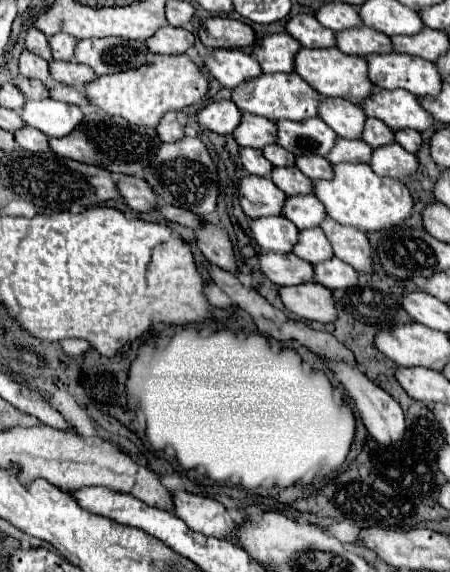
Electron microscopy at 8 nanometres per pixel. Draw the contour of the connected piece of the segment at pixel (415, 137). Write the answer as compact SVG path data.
M401 128L401 130L395 130L395 142L401 144L407 152L417 152L421 146L421 134L417 130Z

